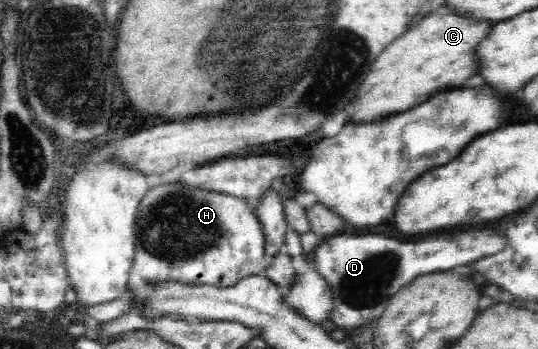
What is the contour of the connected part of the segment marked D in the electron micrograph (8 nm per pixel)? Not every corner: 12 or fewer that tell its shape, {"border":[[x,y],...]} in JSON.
{"border":[[501,230],[325,238],[329,318],[374,323],[410,280],[501,252]]}

